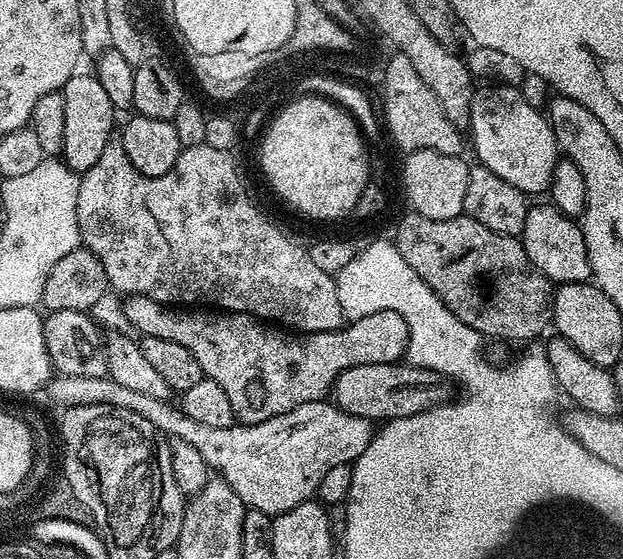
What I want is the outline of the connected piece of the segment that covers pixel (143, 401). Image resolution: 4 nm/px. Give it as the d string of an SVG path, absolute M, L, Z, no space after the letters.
M56 375L48 382L46 393L52 396L52 401L59 407L74 405L113 405L142 415L142 419L150 419L154 427L165 438L191 443L198 450L198 455L208 464L209 470L218 475L219 480L226 482L242 499L248 509L257 509L269 515L285 513L298 503L311 501L317 496L326 471L331 471L339 465L352 465L366 451L373 439L373 422L362 419L358 415L350 415L342 411L331 400L321 399L302 403L282 415L274 415L262 423L242 425L234 423L230 427L211 429L206 423L194 423L194 419L185 417L183 411L175 404L168 404L158 397L142 395L142 391L130 391L130 387L122 387L122 383L114 383L110 376L87 377L86 375Z

